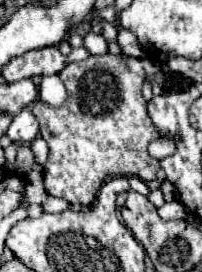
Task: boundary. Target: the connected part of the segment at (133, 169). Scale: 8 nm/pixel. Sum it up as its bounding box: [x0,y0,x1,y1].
[33,53,161,207]

